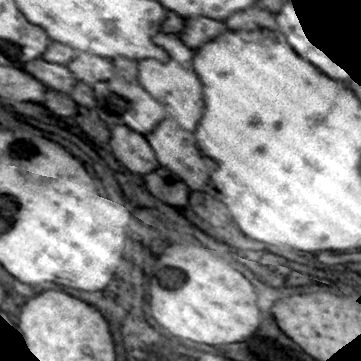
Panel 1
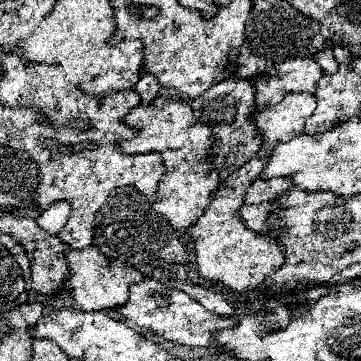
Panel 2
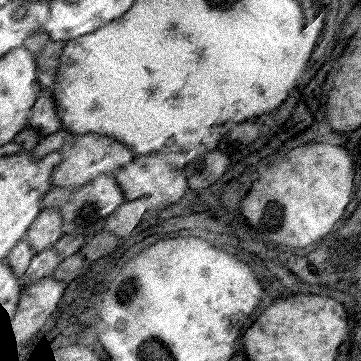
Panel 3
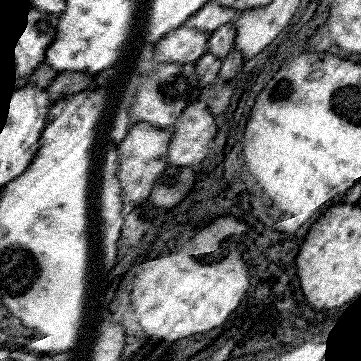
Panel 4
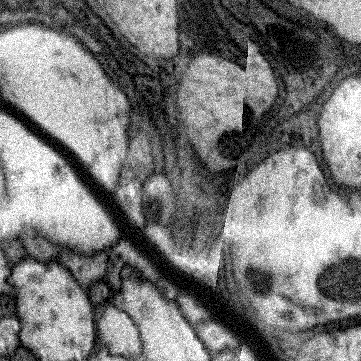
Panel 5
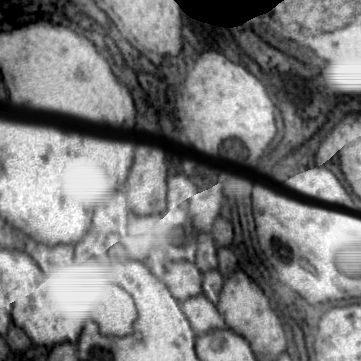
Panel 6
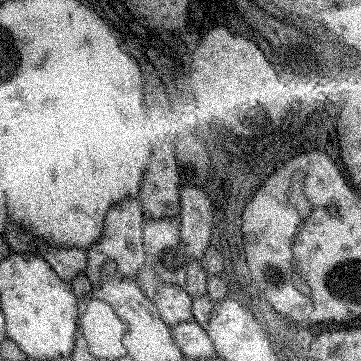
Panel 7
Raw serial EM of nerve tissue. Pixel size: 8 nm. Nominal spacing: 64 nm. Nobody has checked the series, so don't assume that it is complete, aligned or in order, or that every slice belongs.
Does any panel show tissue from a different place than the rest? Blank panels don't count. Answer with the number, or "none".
2

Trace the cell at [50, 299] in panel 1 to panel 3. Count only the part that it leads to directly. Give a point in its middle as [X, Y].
[297, 339]

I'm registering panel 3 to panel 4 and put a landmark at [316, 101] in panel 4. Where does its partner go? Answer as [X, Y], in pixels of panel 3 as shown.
[146, 322]

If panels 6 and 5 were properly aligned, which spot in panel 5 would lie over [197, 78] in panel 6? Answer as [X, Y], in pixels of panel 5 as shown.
[192, 77]

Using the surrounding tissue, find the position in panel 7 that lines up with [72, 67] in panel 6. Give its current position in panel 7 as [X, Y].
[82, 37]

